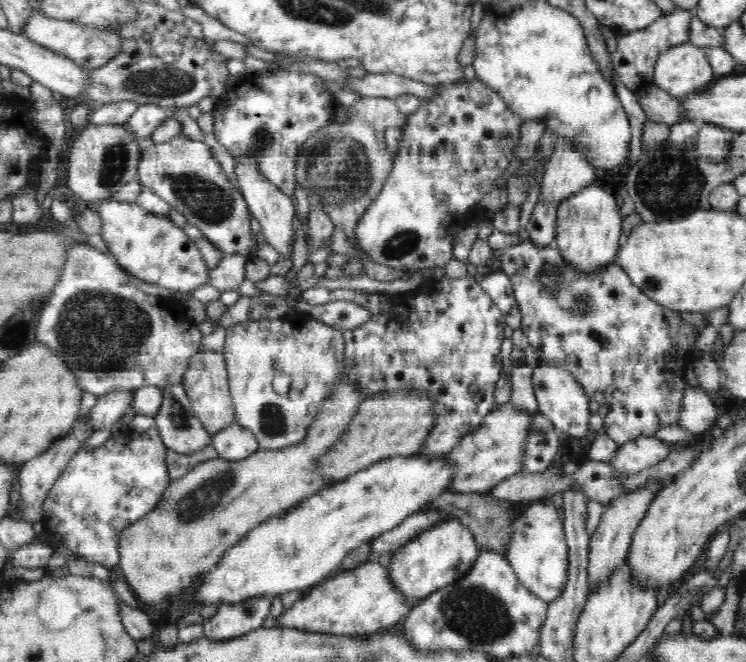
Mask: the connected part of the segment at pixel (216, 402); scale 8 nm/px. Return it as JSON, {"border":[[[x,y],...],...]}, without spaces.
{"border":[[[206,351],[190,358],[189,368],[180,384],[183,385],[190,401],[191,412],[198,418],[202,428],[213,436],[214,433],[236,422],[234,405],[229,391],[228,371],[223,351]]]}

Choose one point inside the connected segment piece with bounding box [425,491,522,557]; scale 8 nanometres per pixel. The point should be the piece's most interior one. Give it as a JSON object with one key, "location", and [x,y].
{"location":[490,521]}

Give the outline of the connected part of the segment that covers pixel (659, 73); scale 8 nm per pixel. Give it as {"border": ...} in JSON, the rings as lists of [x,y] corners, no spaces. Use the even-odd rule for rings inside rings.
{"border":[[[690,43],[678,44],[672,48],[666,48],[656,62],[654,84],[670,97],[684,101],[692,94],[700,94],[708,91],[715,79],[714,70],[709,64],[706,53],[702,48],[697,48]]]}

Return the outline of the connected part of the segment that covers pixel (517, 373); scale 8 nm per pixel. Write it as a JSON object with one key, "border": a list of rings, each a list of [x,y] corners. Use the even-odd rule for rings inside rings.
{"border":[[[513,361],[511,369],[512,396],[510,403],[514,403],[516,409],[537,413],[537,400],[532,384],[532,368],[525,361]]]}

